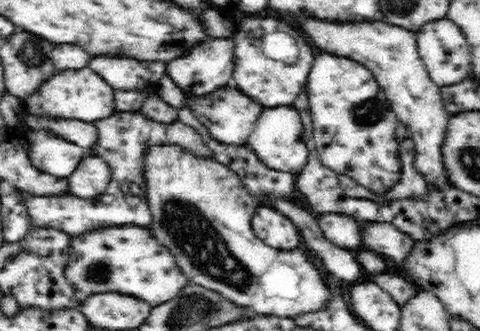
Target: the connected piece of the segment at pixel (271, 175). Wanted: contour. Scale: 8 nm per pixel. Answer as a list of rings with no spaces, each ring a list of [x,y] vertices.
[[[187,105],[178,109],[178,119],[195,128],[197,132],[205,138],[207,144],[209,144],[209,148],[211,148],[212,151],[211,156],[217,161],[225,164],[229,169],[241,175],[241,177],[245,179],[245,183],[249,183],[249,189],[251,189],[253,193],[257,193],[257,191],[273,191],[273,193],[277,193],[277,195],[289,195],[289,197],[293,195],[293,181],[295,181],[295,174],[277,171],[273,168],[267,167],[267,165],[259,159],[257,152],[245,145],[226,144],[217,141],[217,139],[213,138],[211,132],[209,132],[209,128],[205,127],[199,118],[195,117],[193,110]]]

